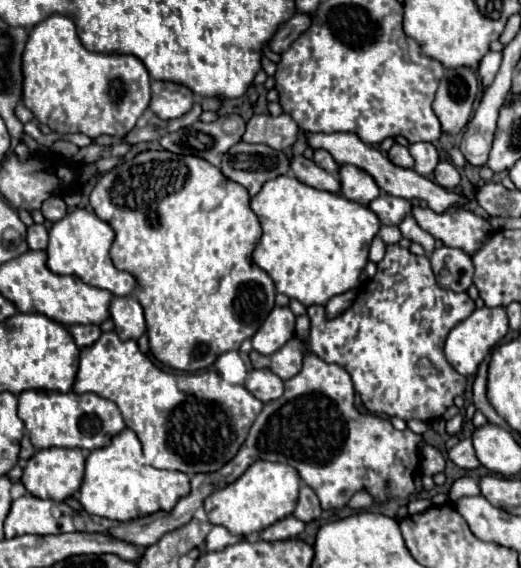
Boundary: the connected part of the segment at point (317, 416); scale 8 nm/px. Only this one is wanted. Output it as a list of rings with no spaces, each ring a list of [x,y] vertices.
[[[306,354],[302,370],[284,382],[284,394],[278,400],[264,404],[234,460],[218,472],[194,476],[190,494],[178,500],[174,510],[128,522],[114,522],[82,512],[82,532],[98,532],[146,548],[158,542],[166,532],[188,524],[212,492],[238,480],[246,468],[260,458],[290,464],[298,476],[314,488],[324,510],[346,506],[358,490],[368,490],[378,500],[390,496],[406,498],[414,492],[418,442],[420,436],[412,430],[400,432],[386,418],[358,412],[354,408],[354,388],[348,372],[338,364],[328,364],[314,354]]]

